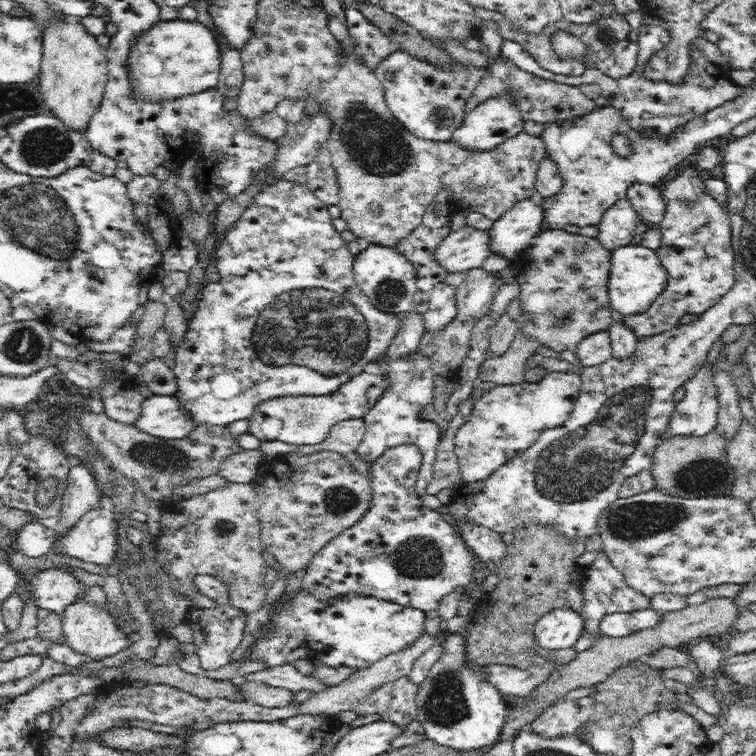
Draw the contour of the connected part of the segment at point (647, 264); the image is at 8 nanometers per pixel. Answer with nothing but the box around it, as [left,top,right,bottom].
[606,244,666,314]

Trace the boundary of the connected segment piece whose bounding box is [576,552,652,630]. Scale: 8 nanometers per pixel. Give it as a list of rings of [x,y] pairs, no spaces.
[[[604,552],[597,553],[590,564],[577,570],[576,583],[582,595],[582,606],[576,610],[576,613],[582,617],[583,624],[591,630],[599,630],[599,624],[606,615],[617,612],[629,613],[651,607],[652,596],[627,586],[622,574]]]

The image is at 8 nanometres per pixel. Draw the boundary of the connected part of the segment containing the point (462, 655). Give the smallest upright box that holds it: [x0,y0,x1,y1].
[415,631,508,748]

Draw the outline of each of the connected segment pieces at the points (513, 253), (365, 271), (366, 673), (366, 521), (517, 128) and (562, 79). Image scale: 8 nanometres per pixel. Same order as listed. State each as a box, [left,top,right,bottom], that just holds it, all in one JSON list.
[[488,198,545,261],[353,245,418,313],[301,630,434,716],[302,446,478,611],[451,98,522,153],[500,24,742,136]]

